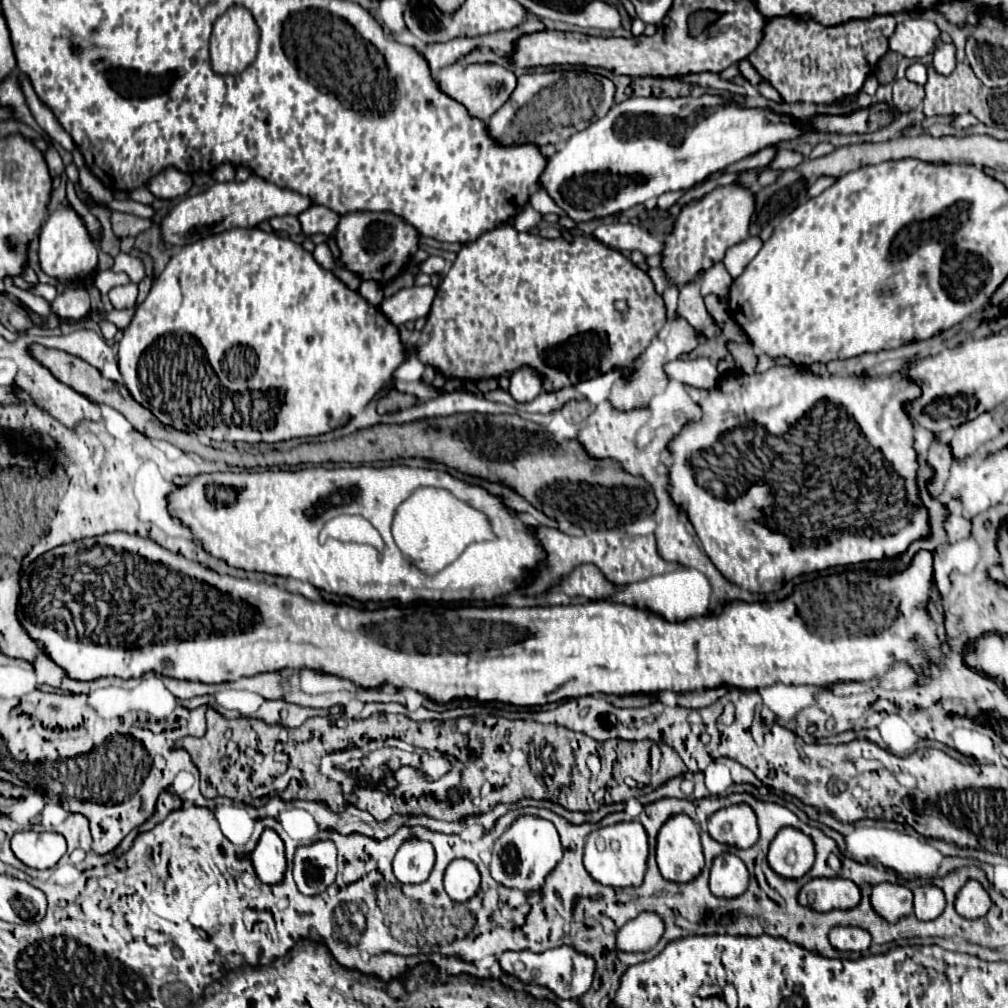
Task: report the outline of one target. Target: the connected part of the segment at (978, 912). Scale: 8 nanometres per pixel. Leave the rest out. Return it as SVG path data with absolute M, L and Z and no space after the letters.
M969 881L957 895L955 901L955 909L961 917L967 919L979 919L983 917L991 907L991 899L987 895L987 891L977 883L977 881Z

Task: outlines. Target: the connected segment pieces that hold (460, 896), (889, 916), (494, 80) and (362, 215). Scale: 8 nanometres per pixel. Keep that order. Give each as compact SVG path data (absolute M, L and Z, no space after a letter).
M455 859L445 871L445 889L457 903L469 901L479 891L481 875L469 859Z
M881 883L873 889L871 905L883 919L895 923L913 913L913 893L903 885Z
M461 61L461 63L453 63L449 67L443 67L435 75L435 83L447 97L459 101L471 117L485 121L485 119L489 119L489 115L493 115L493 111L497 111L505 103L505 99L509 99L513 87L517 85L517 77L513 71L509 71L501 65L493 65L493 63L469 65L469 63Z
M355 211L341 215L335 229L335 243L339 247L339 261L345 269L357 273L361 279L373 279L379 285L387 285L401 275L401 269L411 255L419 249L419 231L405 223L391 211Z

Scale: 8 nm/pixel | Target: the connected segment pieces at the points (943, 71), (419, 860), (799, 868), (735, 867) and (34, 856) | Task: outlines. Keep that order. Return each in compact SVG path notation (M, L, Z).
M937 43L937 51L933 55L933 67L939 75L951 75L955 69L955 45L953 43Z
M419 839L405 841L395 859L393 859L393 873L399 883L423 883L431 875L435 865L435 851L433 845Z
M783 827L769 845L767 863L777 875L785 879L803 877L813 867L813 861L813 841L793 827Z
M725 853L713 861L709 885L715 897L723 897L723 899L739 897L747 891L747 883L749 883L749 871L745 863L737 859L737 855Z
M15 833L11 839L15 857L33 869L53 867L67 851L65 837L59 833Z

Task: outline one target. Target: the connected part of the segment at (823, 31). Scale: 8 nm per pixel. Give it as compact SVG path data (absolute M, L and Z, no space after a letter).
M893 15L849 21L837 27L805 25L793 17L775 17L765 23L763 37L757 49L749 55L749 61L787 103L803 101L829 105L861 91L865 79L875 73L879 59L887 53L889 37L896 24Z

